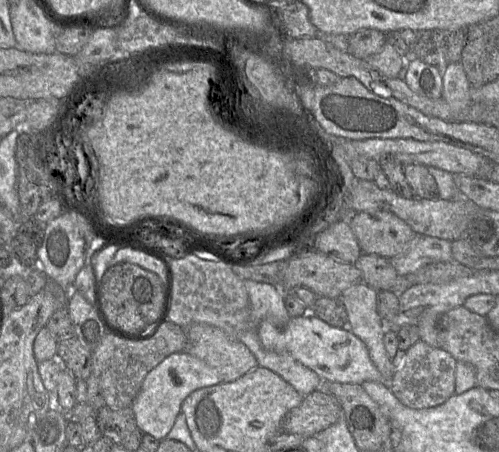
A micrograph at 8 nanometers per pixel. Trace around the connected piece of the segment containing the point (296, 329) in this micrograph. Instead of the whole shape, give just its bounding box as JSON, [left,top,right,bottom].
[257,313,382,385]

